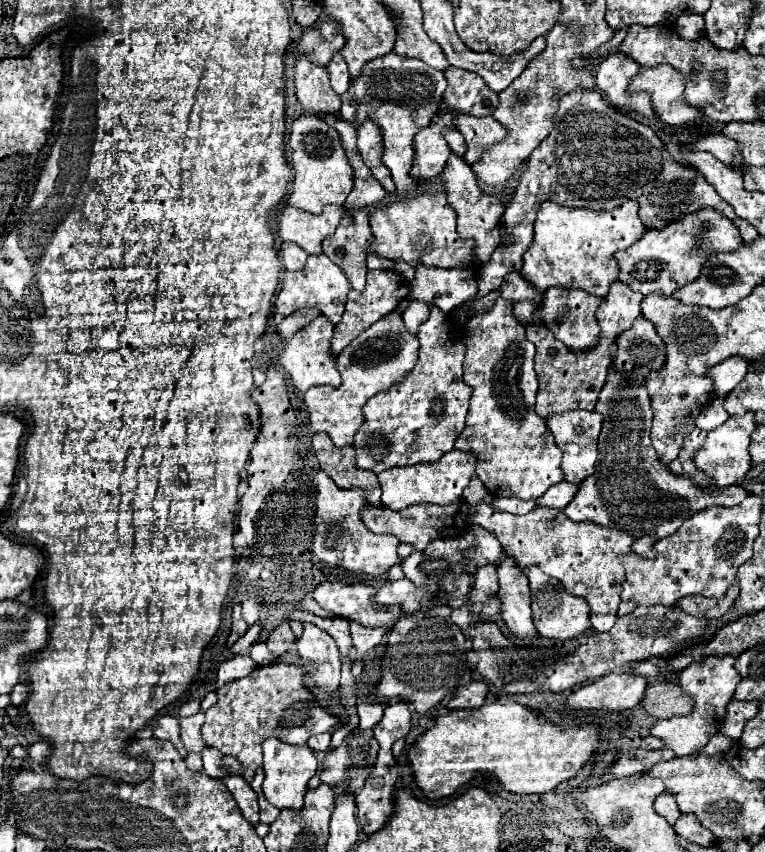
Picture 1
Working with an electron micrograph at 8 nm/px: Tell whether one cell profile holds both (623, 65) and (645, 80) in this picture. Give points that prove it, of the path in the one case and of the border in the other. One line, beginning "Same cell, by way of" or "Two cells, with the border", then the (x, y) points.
Two cells, with the border (641, 68), (636, 77), (632, 79), (629, 90), (633, 92), (649, 91), (652, 94), (652, 107), (656, 110), (658, 119)

